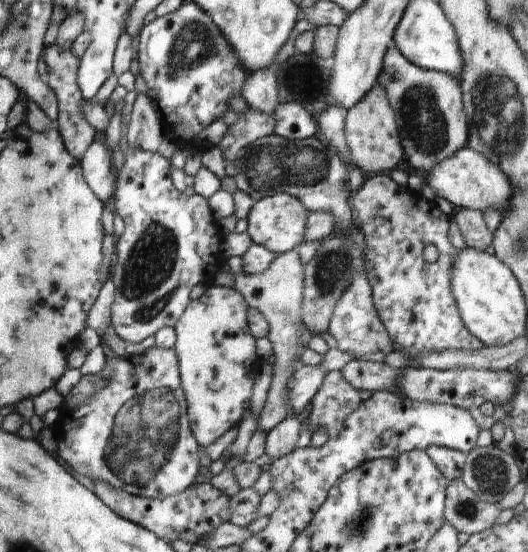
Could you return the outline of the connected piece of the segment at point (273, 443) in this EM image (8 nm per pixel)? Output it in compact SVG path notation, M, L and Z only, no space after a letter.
M284 418L275 428L266 435L265 454L272 460L280 460L286 454L295 450L302 428L301 418Z

